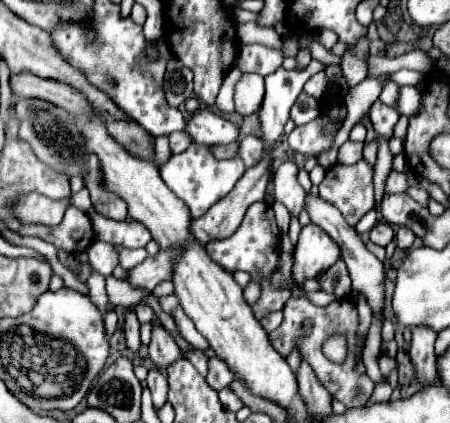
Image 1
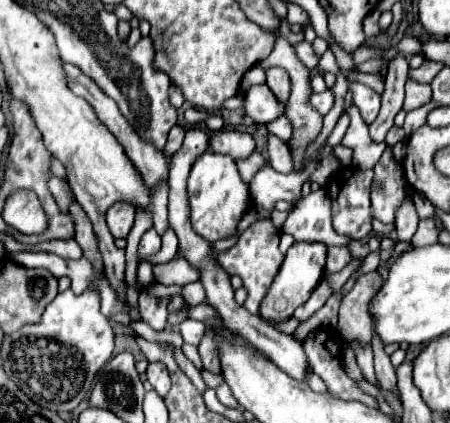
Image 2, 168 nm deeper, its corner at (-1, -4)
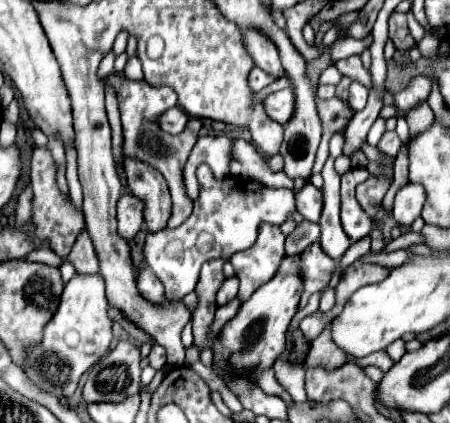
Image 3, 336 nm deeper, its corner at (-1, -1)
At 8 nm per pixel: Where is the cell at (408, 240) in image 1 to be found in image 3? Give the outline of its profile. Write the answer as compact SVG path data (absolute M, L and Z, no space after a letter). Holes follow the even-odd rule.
M408 182L396 194L396 200L394 200L394 218L400 224L408 224L410 226L420 216L424 202L426 202L424 186Z

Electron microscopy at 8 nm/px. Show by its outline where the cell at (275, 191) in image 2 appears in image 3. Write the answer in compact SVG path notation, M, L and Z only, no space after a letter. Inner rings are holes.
M306 184L296 194L296 208L306 220L318 222L320 214L322 214L322 192L318 188L314 188L312 184Z

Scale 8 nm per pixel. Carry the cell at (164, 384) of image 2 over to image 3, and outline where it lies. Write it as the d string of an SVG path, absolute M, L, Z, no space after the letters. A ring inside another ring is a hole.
M154 344L152 350L150 350L150 366L156 368L156 370L166 366L166 350L162 346L158 346L158 344Z

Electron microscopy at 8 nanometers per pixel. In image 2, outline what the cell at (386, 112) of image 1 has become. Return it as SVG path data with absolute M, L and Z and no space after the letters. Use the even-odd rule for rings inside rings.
M358 82L350 83L350 91L354 97L354 103L358 105L364 121L370 125L372 121L376 121L378 113L380 113L380 95L376 91L372 91L370 87Z

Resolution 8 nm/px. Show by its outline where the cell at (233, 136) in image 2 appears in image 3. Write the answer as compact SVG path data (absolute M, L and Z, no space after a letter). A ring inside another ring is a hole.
M232 140L232 150L234 150L234 158L230 164L232 176L262 182L264 186L272 186L272 188L282 188L282 186L292 188L292 180L288 180L284 172L268 170L266 158L250 142Z

